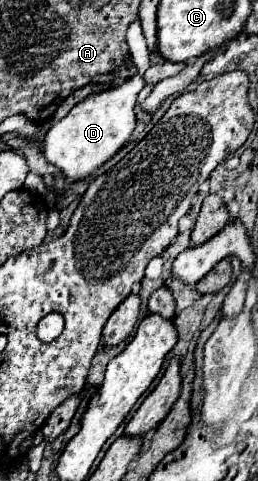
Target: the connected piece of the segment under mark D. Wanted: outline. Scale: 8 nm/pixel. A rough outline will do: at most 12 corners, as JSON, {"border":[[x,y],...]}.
{"border":[[139,19],[127,45],[139,69],[83,99],[47,133],[43,155],[69,179],[91,175],[135,129],[151,65]]}

